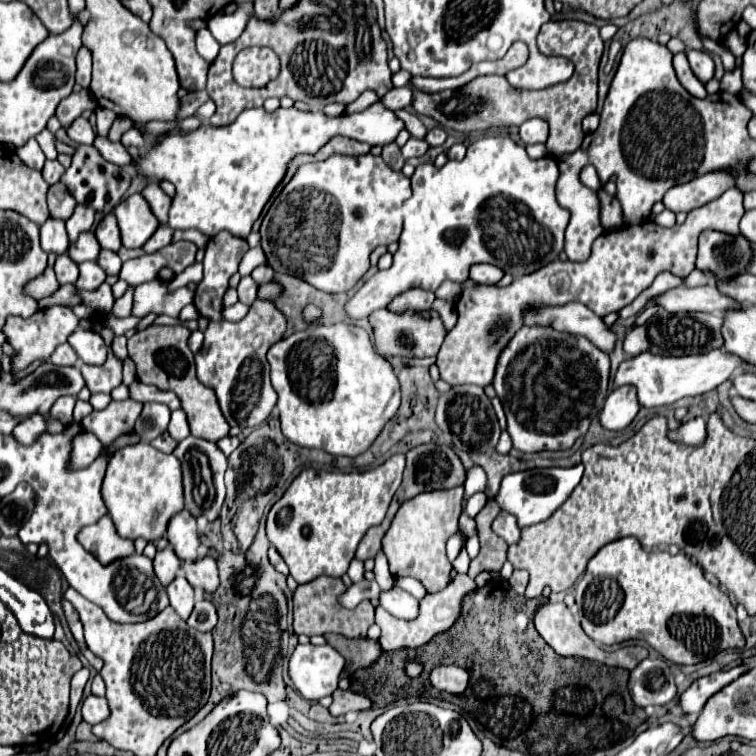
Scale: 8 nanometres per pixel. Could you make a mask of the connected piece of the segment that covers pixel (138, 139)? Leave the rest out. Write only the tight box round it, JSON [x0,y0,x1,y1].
[121,128,145,149]

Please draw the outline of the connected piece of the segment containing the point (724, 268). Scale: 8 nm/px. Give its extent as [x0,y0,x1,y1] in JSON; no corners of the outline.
[695,230,753,282]

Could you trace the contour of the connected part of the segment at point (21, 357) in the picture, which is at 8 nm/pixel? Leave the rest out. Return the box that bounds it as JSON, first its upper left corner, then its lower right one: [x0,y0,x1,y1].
[3,306,79,372]

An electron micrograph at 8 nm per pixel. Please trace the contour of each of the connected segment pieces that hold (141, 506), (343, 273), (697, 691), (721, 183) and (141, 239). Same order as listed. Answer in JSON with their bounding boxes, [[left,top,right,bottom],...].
[[101,442,183,542],[261,154,411,294],[679,666,747,718],[663,170,735,212],[115,194,159,248]]

